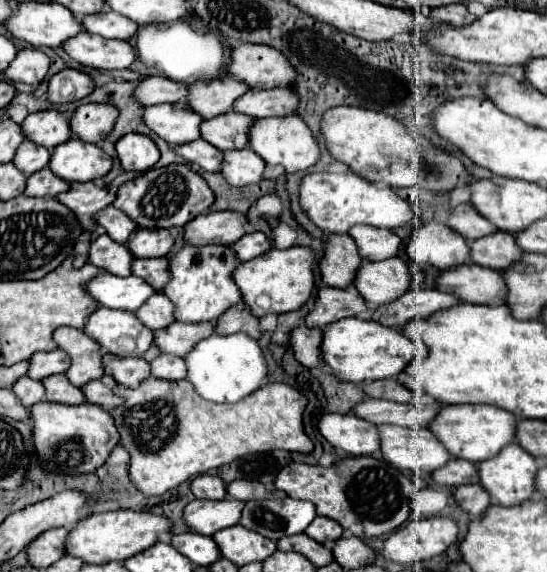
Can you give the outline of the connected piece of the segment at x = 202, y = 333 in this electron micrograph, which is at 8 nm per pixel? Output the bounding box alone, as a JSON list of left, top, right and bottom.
[155,321,215,355]

